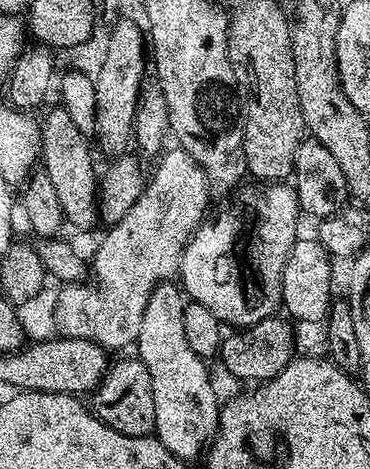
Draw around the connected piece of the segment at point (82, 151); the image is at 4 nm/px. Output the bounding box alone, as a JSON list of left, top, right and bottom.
[40,104,99,230]

